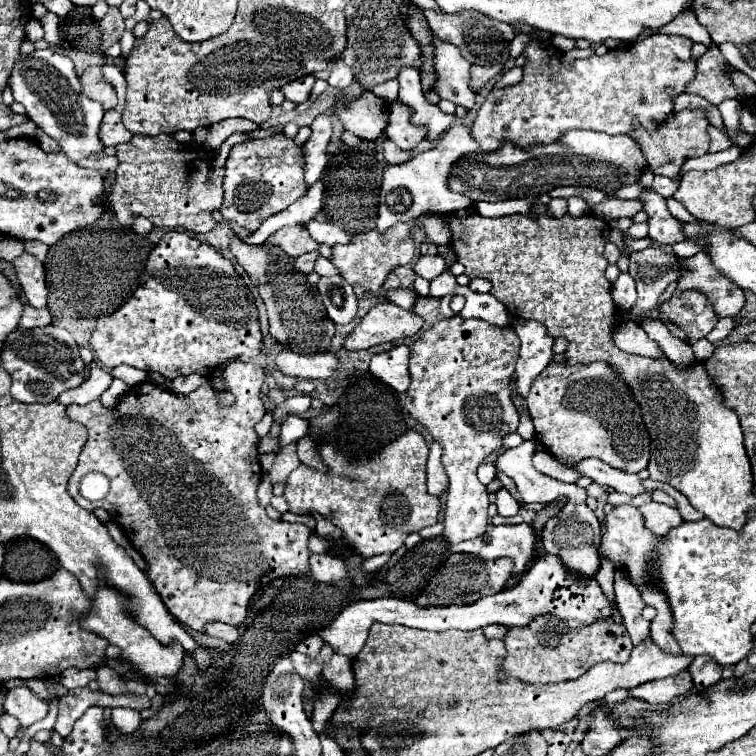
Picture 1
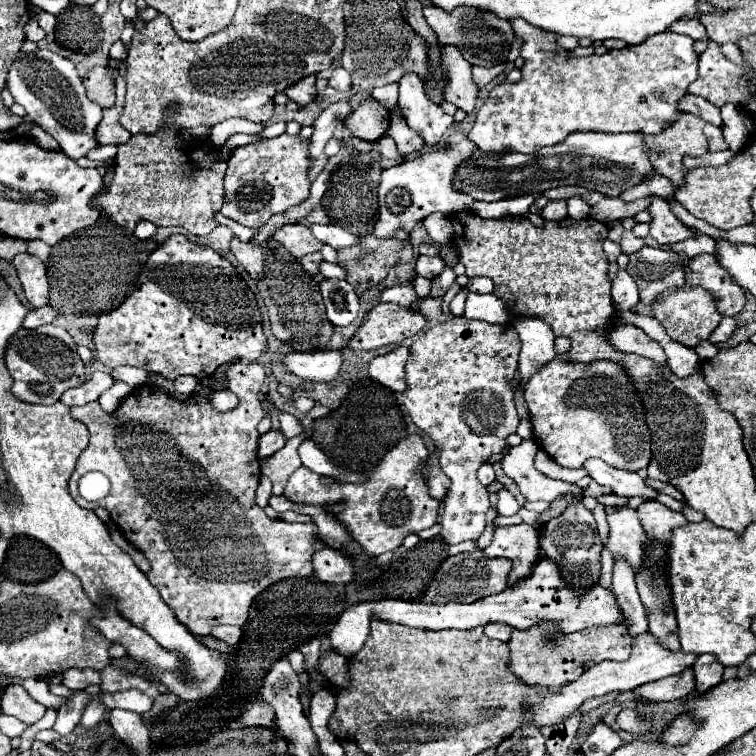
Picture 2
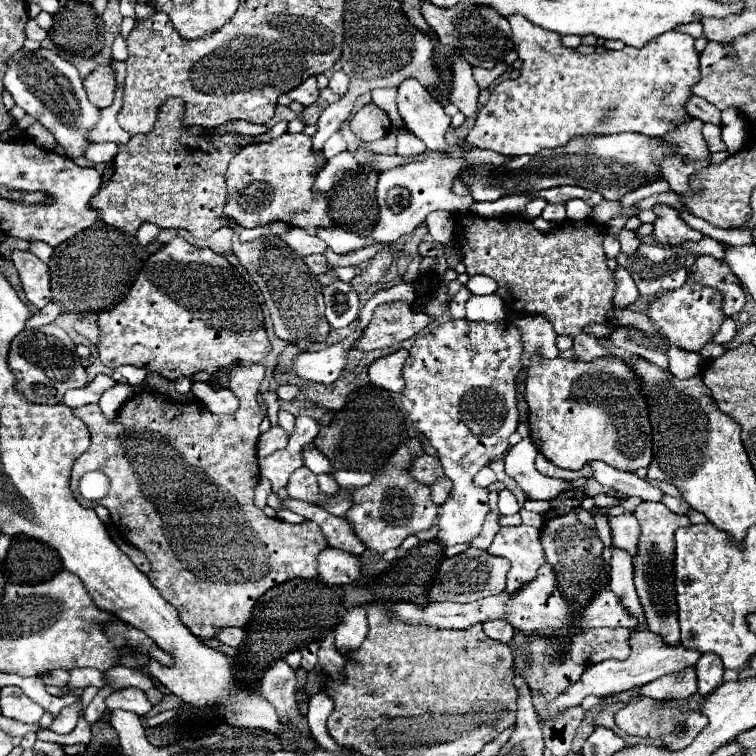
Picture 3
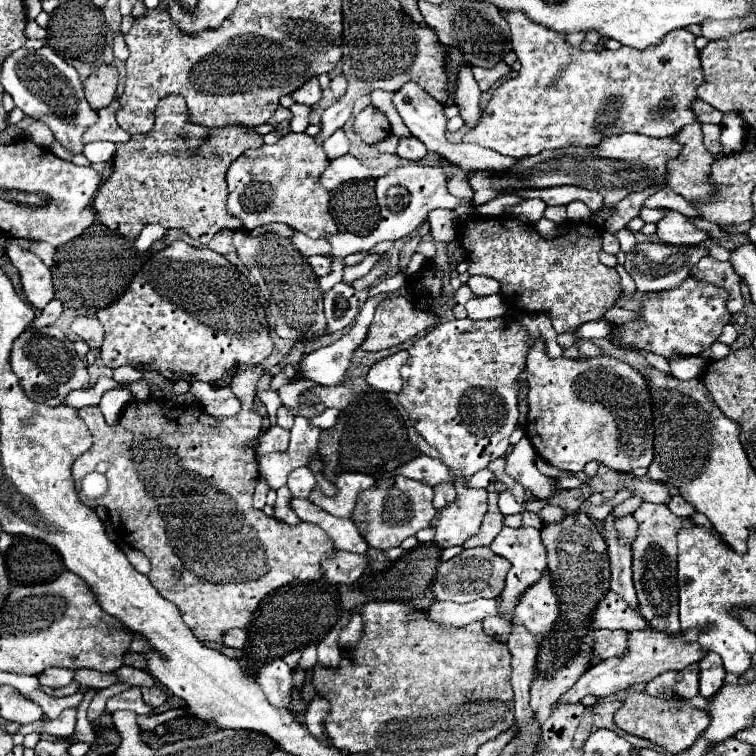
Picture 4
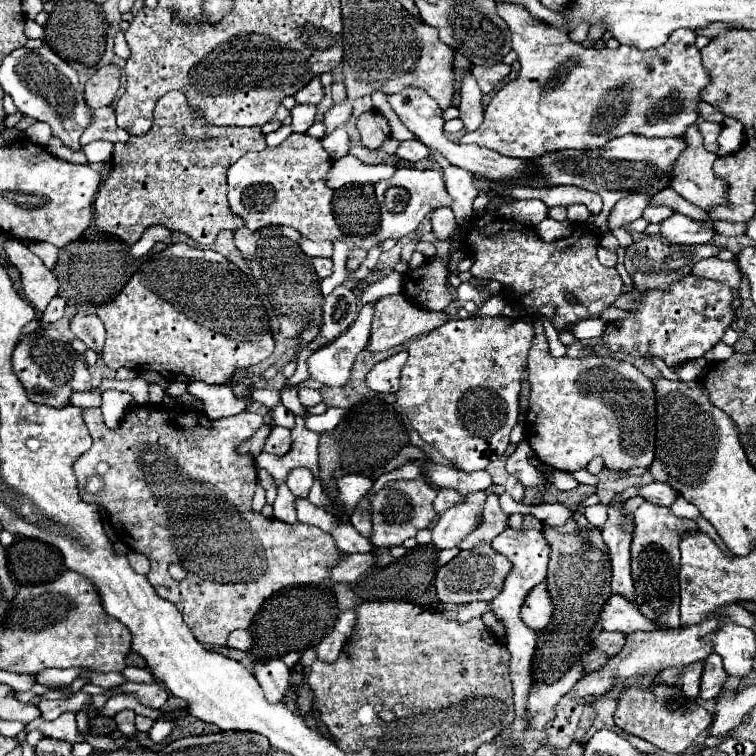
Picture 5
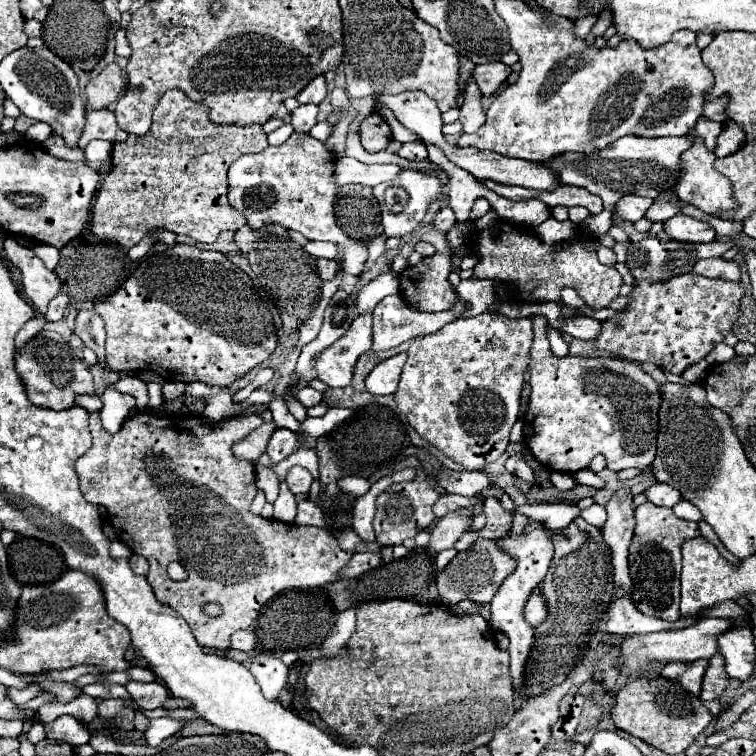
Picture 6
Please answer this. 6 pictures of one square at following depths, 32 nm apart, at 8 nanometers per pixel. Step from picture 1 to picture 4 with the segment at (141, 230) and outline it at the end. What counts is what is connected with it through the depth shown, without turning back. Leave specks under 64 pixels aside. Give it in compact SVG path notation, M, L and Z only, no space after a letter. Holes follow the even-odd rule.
M148 224L148 226L144 226L144 230L140 232L140 238L134 242L134 252L136 254L142 254L142 252L146 252L156 240L162 240L164 236L166 236L166 228L162 228L162 226L158 226L158 224Z

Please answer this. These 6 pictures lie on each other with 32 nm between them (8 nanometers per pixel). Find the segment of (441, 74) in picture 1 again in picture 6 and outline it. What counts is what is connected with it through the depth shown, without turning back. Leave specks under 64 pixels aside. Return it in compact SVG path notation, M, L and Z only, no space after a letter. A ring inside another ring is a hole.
M470 80L470 84L466 86L466 92L464 92L464 104L460 108L460 122L464 126L464 132L476 132L486 120L484 110L480 106L480 98L482 98L482 94L480 94L476 82Z

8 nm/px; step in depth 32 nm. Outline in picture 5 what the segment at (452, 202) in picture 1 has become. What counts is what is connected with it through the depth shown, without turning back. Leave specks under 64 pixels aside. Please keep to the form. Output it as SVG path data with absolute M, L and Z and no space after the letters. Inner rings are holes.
M408 166L408 168L398 168L396 174L374 186L374 196L380 204L380 240L386 238L396 238L400 240L402 236L414 232L418 228L418 224L424 220L424 216L438 206L450 206L452 198L446 192L444 180L442 180L442 170L440 168L416 168L416 166ZM390 188L404 188L408 192L406 198L402 198L398 192L394 194L394 198L388 198L388 190Z

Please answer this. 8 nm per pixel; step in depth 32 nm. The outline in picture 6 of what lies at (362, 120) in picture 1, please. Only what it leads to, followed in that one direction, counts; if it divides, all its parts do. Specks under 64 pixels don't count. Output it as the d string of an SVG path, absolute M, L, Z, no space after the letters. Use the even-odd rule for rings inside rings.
M370 114L364 118L364 122L360 124L360 136L362 136L362 146L368 152L386 150L386 146L392 140L390 126L380 114Z

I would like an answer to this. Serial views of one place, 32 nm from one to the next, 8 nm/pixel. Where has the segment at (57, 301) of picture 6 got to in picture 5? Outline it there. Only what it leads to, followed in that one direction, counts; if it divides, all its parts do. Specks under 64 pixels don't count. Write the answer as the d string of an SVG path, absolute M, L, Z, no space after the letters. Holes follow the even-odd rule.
M56 296L56 298L48 304L46 312L42 314L42 324L50 324L50 322L60 320L60 318L64 316L64 308L66 308L66 298Z

